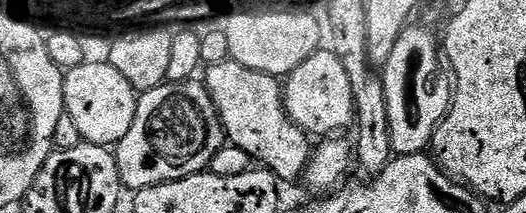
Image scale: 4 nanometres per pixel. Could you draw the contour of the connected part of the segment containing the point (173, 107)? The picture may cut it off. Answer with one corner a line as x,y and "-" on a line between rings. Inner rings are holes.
192,78
182,80
179,84
168,82
142,93
137,99
133,126
129,126
129,134
125,134
125,138
121,138
119,143
114,145
113,151
124,189
138,190
208,171
217,150
224,146
223,123
219,111
215,109
213,98
207,92
206,83
202,79

